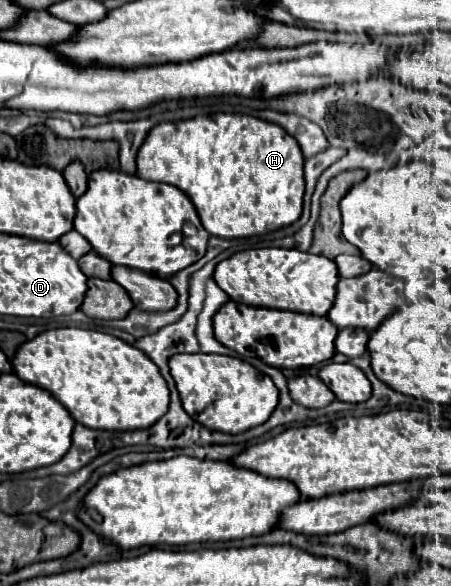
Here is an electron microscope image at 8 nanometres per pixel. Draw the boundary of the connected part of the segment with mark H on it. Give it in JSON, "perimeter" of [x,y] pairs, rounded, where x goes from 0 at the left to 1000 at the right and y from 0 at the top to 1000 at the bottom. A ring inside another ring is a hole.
{"perimeter":[[[486,193],[486,203],[472,200],[432,200],[432,203],[415,203],[415,206],[397,206],[397,210],[353,210],[344,220],[335,220],[335,227],[326,230],[322,244],[308,254],[304,265],[304,302],[317,302],[326,309],[353,309],[353,312],[375,312],[397,319],[406,329],[415,329],[415,336],[428,343],[428,350],[437,353],[441,374],[450,381],[450,387],[477,401],[477,404],[499,404],[499,408],[521,408],[521,404],[557,404],[557,401],[579,401],[579,398],[596,398],[614,387],[632,387],[654,381],[667,370],[667,350],[672,350],[672,329],[676,329],[676,305],[672,305],[672,265],[667,254],[659,247],[659,241],[632,227],[619,213],[610,210],[592,210],[583,203],[557,200],[557,196],[530,196],[530,193]]]}

